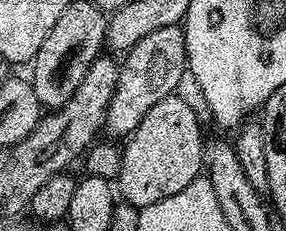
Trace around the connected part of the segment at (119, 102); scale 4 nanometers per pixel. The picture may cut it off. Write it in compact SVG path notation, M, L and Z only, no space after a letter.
M182 25L169 28L157 28L157 32L149 32L145 40L126 51L119 67L119 79L115 85L113 96L109 100L105 130L112 139L126 139L141 124L145 112L157 104L157 100L165 100L165 96L176 93L183 82L183 74L188 73L187 45Z

